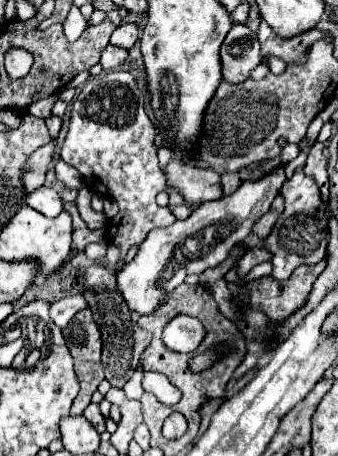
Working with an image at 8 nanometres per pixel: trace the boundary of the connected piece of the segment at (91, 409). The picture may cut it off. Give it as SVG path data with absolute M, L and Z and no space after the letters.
M90 403L90 405L86 407L86 411L84 411L84 417L94 425L94 429L96 429L98 433L104 433L104 431L106 431L106 427L104 427L104 417L102 417L102 413L100 413L100 409L98 409L98 404Z

